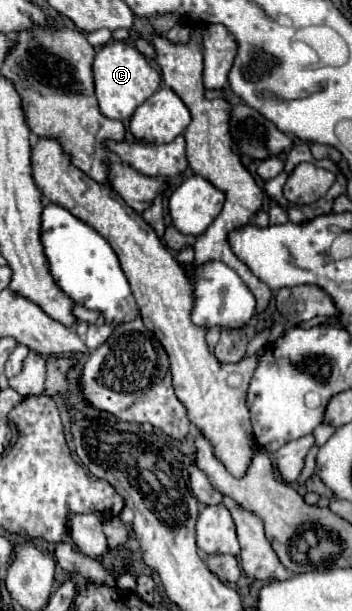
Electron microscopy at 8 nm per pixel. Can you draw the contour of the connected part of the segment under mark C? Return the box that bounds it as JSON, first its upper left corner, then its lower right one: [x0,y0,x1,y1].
[94,41,160,121]

